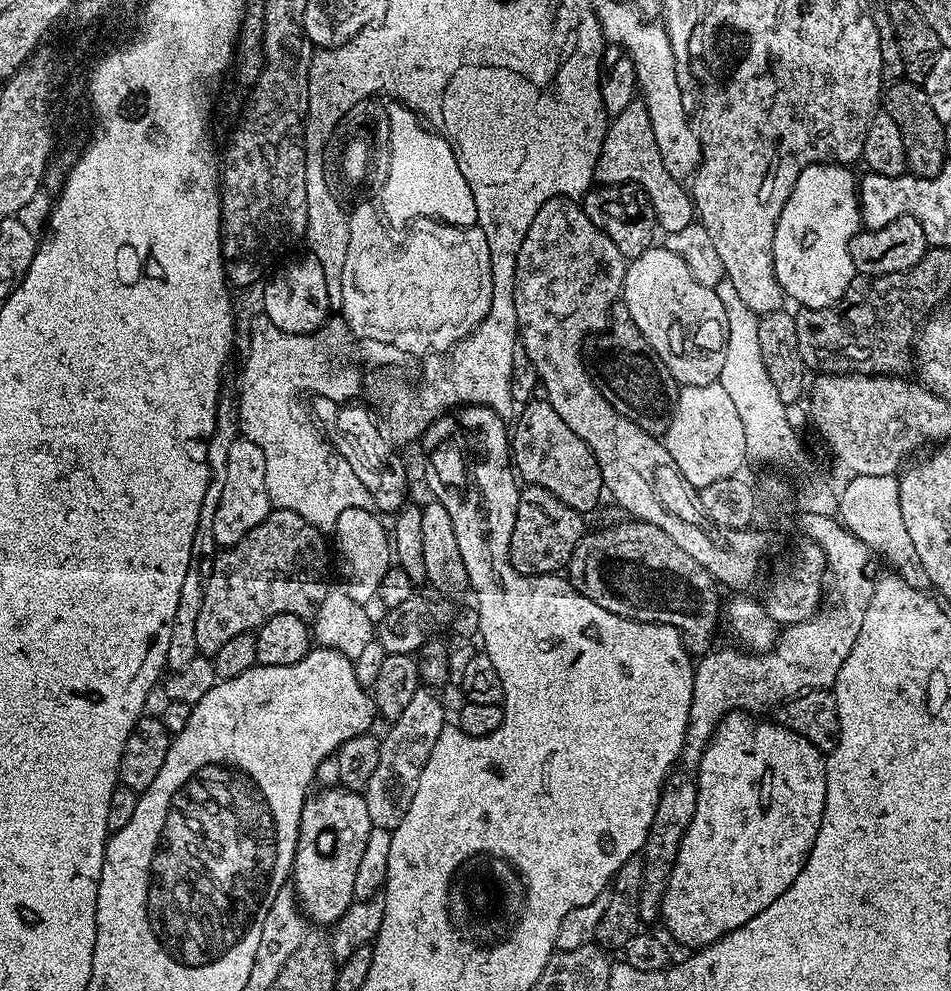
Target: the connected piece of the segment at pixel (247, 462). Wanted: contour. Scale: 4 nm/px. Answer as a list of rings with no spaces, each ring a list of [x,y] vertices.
[[[237,438],[230,446],[226,461],[226,484],[222,489],[222,498],[214,513],[214,538],[217,545],[231,546],[238,543],[258,522],[267,518],[274,505],[266,490],[266,458],[253,440]]]

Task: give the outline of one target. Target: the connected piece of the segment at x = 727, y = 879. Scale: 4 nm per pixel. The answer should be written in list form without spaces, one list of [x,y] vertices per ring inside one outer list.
[[[747,711],[729,712],[720,725],[716,728],[716,733],[712,736],[712,741],[706,746],[706,750],[700,759],[700,767],[695,773],[696,781],[696,809],[694,818],[686,830],[686,834],[680,843],[678,858],[674,862],[674,870],[668,879],[668,889],[664,892],[664,901],[660,904],[660,915],[662,924],[668,927],[668,932],[680,944],[685,944],[688,950],[699,950],[708,944],[713,944],[715,940],[721,940],[726,934],[738,930],[750,918],[762,914],[774,898],[778,898],[798,878],[798,874],[804,869],[804,863],[808,860],[810,850],[814,846],[814,838],[818,838],[818,830],[822,826],[822,810],[826,802],[826,774],[824,773],[825,757],[806,738],[794,734],[788,728],[768,720],[755,720],[755,715]]]

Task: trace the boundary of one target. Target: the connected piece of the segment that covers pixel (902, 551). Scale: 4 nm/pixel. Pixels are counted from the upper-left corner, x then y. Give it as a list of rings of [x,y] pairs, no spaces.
[[[858,475],[852,476],[849,481],[842,494],[839,493],[837,501],[837,515],[841,524],[867,545],[873,553],[879,557],[881,555],[893,567],[891,569],[900,580],[906,582],[908,586],[914,587],[914,589],[927,591],[931,587],[929,576],[925,572],[925,567],[922,566],[918,550],[914,549],[914,544],[909,540],[906,522],[903,521],[901,499],[898,498],[899,479],[892,475]]]

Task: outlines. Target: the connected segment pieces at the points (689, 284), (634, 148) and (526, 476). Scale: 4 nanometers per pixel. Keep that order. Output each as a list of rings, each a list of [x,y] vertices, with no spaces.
[[[653,246],[631,260],[624,270],[622,304],[628,307],[628,319],[634,322],[634,326],[638,326],[660,361],[671,370],[677,385],[706,386],[719,381],[722,362],[726,362],[726,310],[722,310],[722,301],[718,299],[716,289],[702,286],[702,282],[690,274],[686,262],[678,258],[678,254],[670,254],[670,250],[663,246]]]
[[[639,98],[632,99],[626,110],[611,117],[608,129],[604,132],[602,150],[596,159],[596,180],[601,185],[636,185],[646,197],[661,233],[683,230],[694,223],[694,205],[689,189],[685,185],[683,188],[680,185],[683,183],[672,176],[670,170],[666,170],[666,162],[662,162],[662,154],[654,138],[654,126],[650,126],[650,114],[644,101]]]
[[[532,398],[523,405],[524,413],[517,418],[516,428],[514,424],[511,429],[510,455],[515,471],[525,485],[542,486],[574,511],[589,514],[595,510],[600,492],[602,496],[605,491],[598,462],[590,446],[586,446],[586,442],[582,442],[582,438],[558,418],[547,399],[539,399]]]

